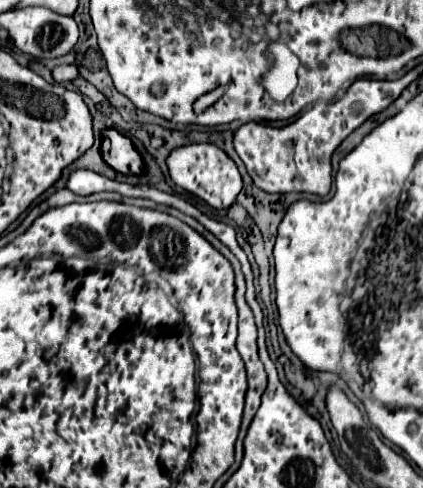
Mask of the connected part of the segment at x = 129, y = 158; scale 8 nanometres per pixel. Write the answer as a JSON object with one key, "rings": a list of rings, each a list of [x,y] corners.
{"rings":[[[105,129],[103,137],[109,139],[111,143],[111,149],[103,153],[107,165],[111,165],[115,171],[125,175],[143,173],[143,159],[125,135],[121,135],[117,129]]]}

